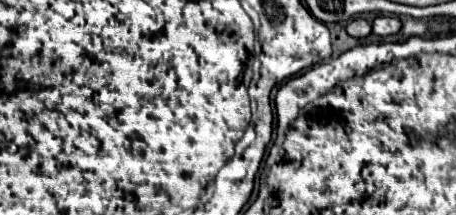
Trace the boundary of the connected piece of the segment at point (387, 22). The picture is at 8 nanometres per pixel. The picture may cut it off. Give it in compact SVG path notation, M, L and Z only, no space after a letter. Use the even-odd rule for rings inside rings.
M377 16L373 20L373 34L377 36L397 34L399 30L401 30L401 20L397 16Z

